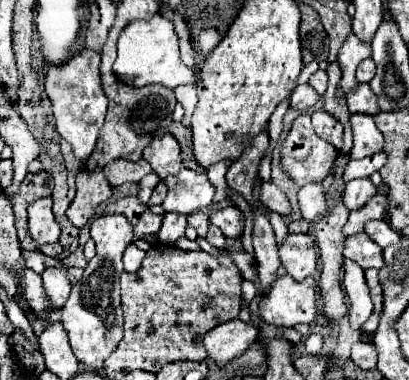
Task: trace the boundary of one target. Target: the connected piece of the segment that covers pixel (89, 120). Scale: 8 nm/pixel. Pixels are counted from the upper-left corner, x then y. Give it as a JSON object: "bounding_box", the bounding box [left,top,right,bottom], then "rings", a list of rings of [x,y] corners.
{"bounding_box":[46,49,108,161],"rings":[[[82,49],[62,65],[50,65],[46,71],[46,93],[52,101],[56,131],[72,145],[74,155],[80,161],[86,161],[92,155],[108,109],[108,99],[102,91],[98,67],[100,67],[100,53]]]}

